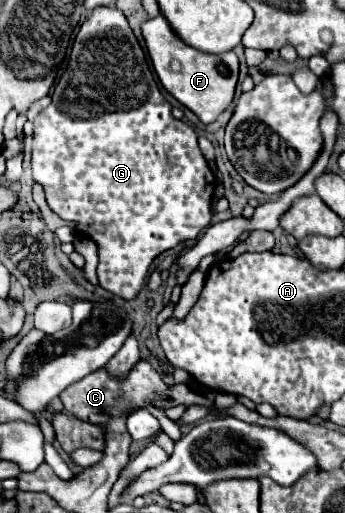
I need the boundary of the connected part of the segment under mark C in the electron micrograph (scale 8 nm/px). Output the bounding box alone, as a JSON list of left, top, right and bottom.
[60,360,212,426]

